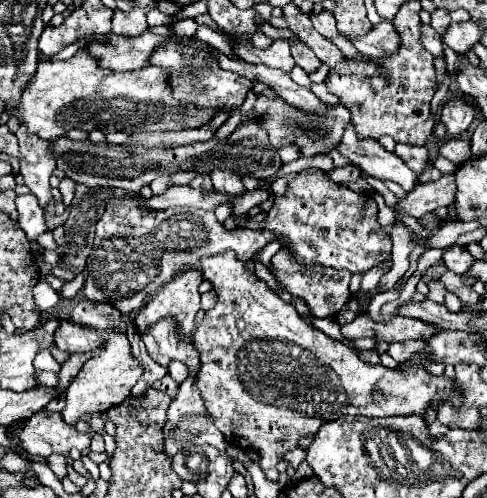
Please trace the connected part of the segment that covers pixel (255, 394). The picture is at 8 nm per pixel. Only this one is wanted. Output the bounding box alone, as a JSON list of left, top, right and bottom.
[194,251,464,481]

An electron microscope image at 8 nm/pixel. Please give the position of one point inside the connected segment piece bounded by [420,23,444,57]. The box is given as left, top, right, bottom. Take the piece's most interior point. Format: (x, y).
(430, 40)

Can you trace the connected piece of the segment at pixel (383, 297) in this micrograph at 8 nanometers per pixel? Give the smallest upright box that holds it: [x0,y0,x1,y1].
[368,289,400,321]

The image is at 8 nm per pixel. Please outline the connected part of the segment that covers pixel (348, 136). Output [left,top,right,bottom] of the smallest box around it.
[338,125,418,193]

